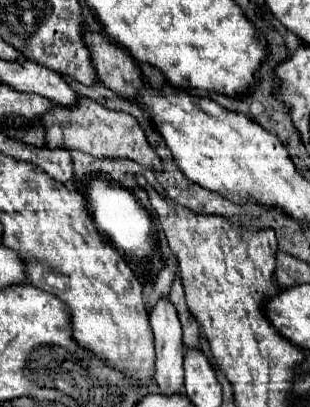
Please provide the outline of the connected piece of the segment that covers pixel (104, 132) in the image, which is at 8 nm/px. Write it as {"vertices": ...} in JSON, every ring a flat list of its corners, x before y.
{"vertices":[[81,99,79,107,67,109,67,107,53,107,43,117,45,131,47,131,47,147,51,149,79,149,83,153,89,153,95,159,131,159,145,169,159,171,161,169,161,159,159,155,151,149,151,145,145,139,143,129,135,121,135,117,121,113,121,111,111,111,97,101,91,99]]}

